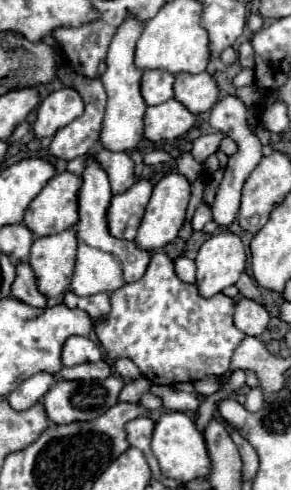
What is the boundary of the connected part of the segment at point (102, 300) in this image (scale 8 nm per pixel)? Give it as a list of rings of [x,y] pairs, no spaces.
[[[67,291],[65,293],[65,305],[87,311],[93,323],[101,321],[111,311],[111,303],[109,303],[107,293],[95,293],[95,295],[89,295],[89,297],[79,297],[79,295]]]

